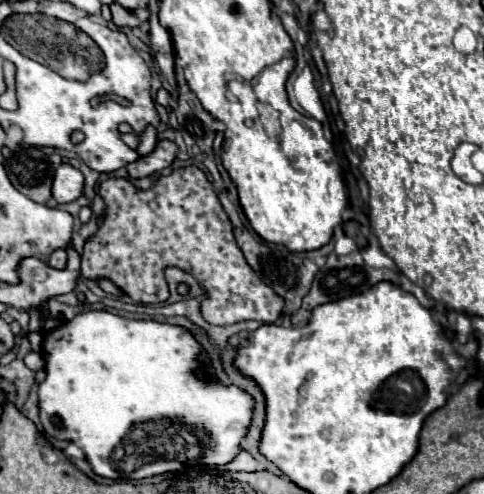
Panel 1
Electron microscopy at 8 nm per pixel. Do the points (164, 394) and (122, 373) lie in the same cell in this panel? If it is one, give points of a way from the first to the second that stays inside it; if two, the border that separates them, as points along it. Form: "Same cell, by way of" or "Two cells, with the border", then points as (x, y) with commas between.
Same cell, by way of (143, 383)

